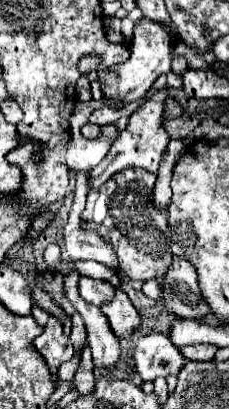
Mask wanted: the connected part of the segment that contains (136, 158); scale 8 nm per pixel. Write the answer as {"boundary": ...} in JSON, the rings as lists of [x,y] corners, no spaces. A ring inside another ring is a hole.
{"boundary":[[[159,89],[151,99],[147,99],[131,117],[129,117],[129,123],[127,127],[117,135],[117,139],[113,141],[107,157],[89,171],[89,189],[93,187],[101,187],[111,175],[123,171],[123,169],[131,169],[131,167],[143,167],[151,173],[157,173],[159,171],[159,163],[161,163],[161,157],[167,149],[167,143],[169,143],[169,135],[165,133],[163,129],[163,103],[167,99],[167,89]]]}

